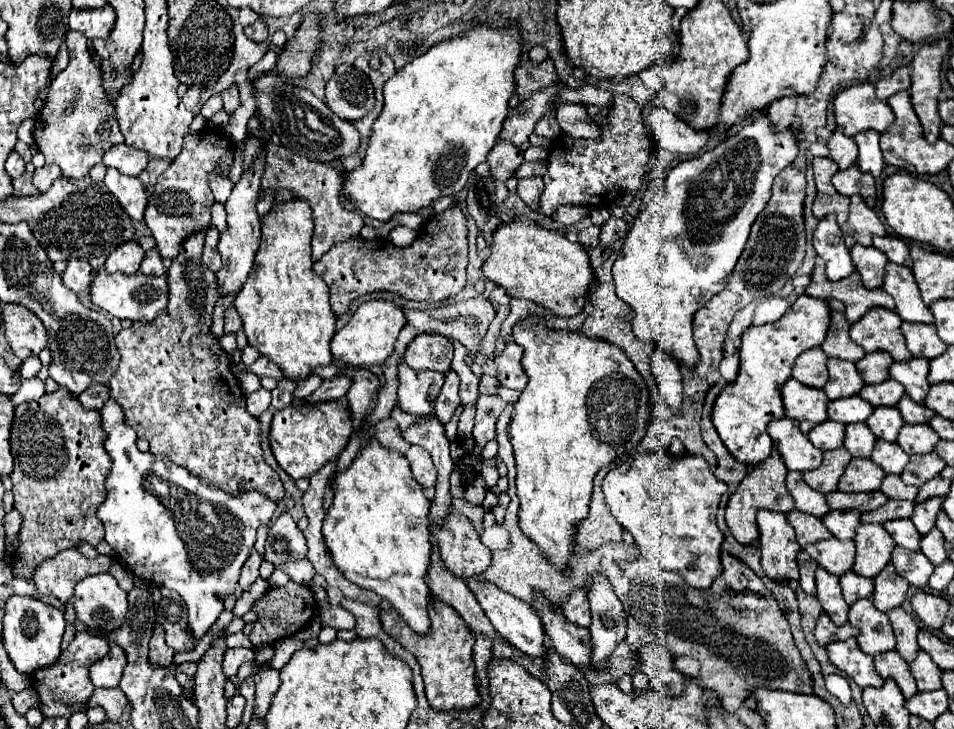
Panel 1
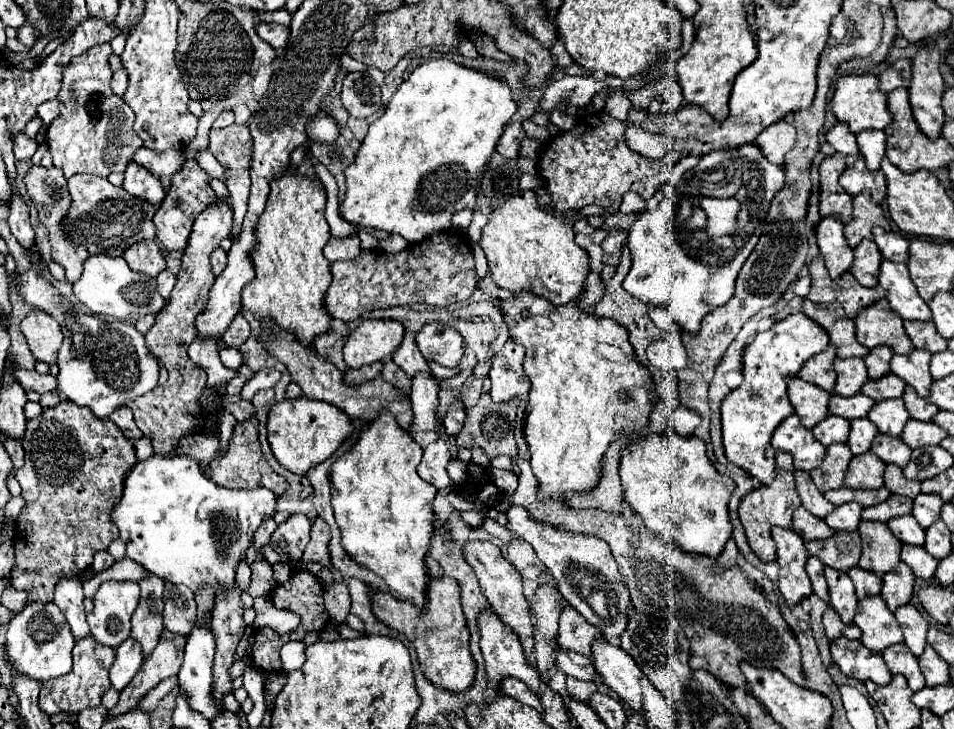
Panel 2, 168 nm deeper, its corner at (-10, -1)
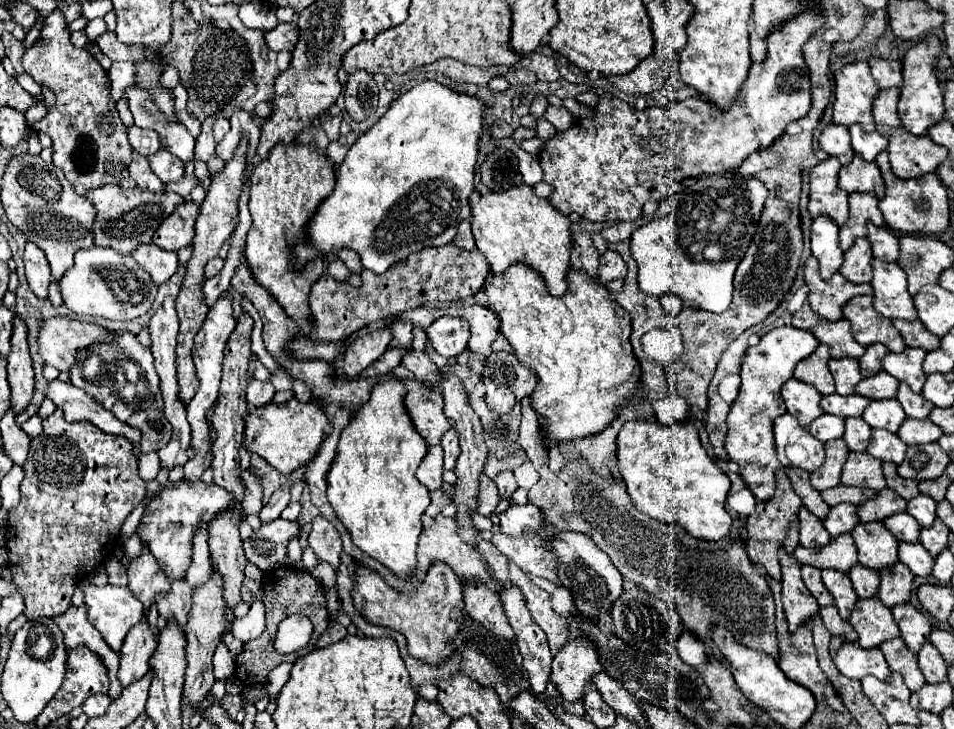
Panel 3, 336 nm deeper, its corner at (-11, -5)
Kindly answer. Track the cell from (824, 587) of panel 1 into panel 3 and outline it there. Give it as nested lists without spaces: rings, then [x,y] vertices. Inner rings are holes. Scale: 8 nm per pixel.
[[[823,571],[823,583],[829,589],[829,593],[833,595],[839,615],[843,619],[849,619],[849,615],[855,607],[855,601],[857,601],[857,593],[851,585],[851,579],[839,571]]]

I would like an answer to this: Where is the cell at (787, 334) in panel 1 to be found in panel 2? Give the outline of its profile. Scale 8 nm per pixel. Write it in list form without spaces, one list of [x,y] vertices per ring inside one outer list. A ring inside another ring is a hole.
[[[794,313],[778,321],[772,329],[758,333],[744,351],[744,381],[722,401],[722,443],[726,459],[748,471],[762,485],[770,485],[776,475],[776,453],[770,445],[770,437],[774,429],[794,413],[786,395],[786,385],[792,377],[798,375],[806,359],[826,347],[826,331],[820,325],[814,325],[814,321],[810,321],[806,315]]]

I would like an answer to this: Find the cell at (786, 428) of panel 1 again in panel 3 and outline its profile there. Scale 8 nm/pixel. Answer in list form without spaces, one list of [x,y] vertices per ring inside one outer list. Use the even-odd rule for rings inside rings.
[[[789,413],[775,419],[775,449],[781,465],[799,467],[809,473],[817,471],[825,461],[823,443],[803,429]]]

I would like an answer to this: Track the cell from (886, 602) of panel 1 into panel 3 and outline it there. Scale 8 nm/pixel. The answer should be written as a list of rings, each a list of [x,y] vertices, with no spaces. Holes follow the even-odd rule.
[[[895,563],[891,567],[885,567],[879,571],[881,573],[881,585],[877,597],[885,603],[885,607],[893,609],[899,603],[907,603],[911,595],[911,583],[913,583],[913,573],[907,569],[903,563]]]

